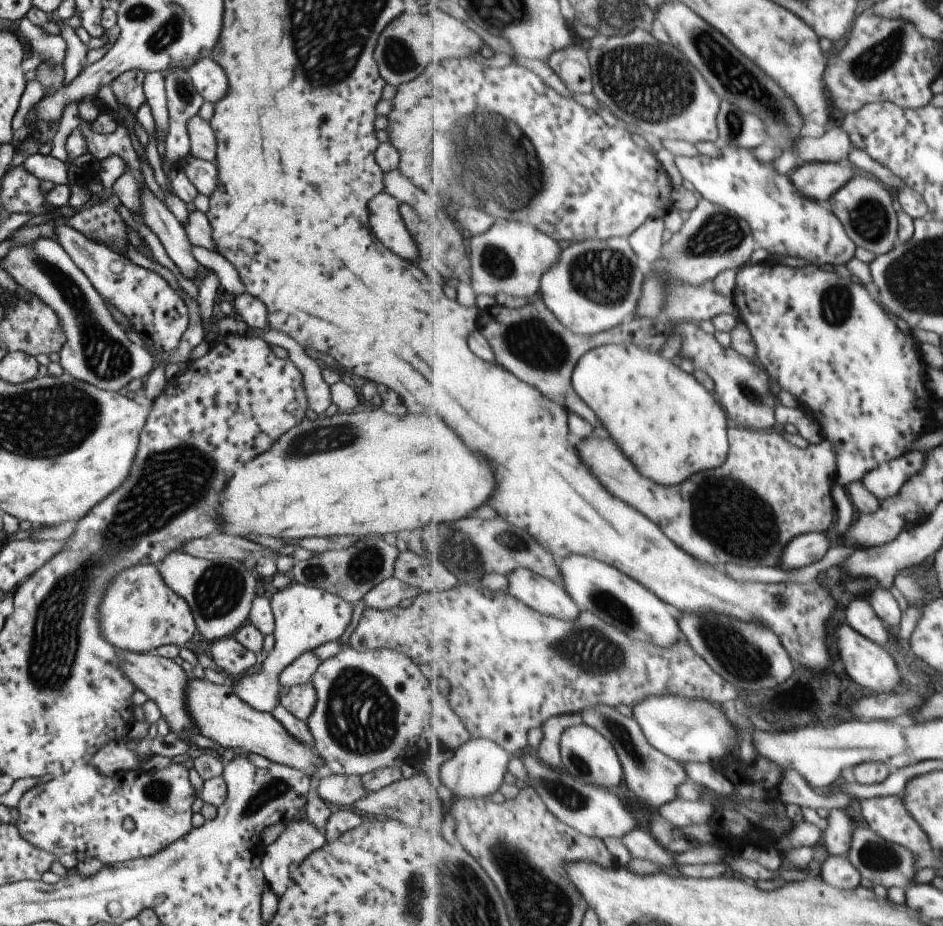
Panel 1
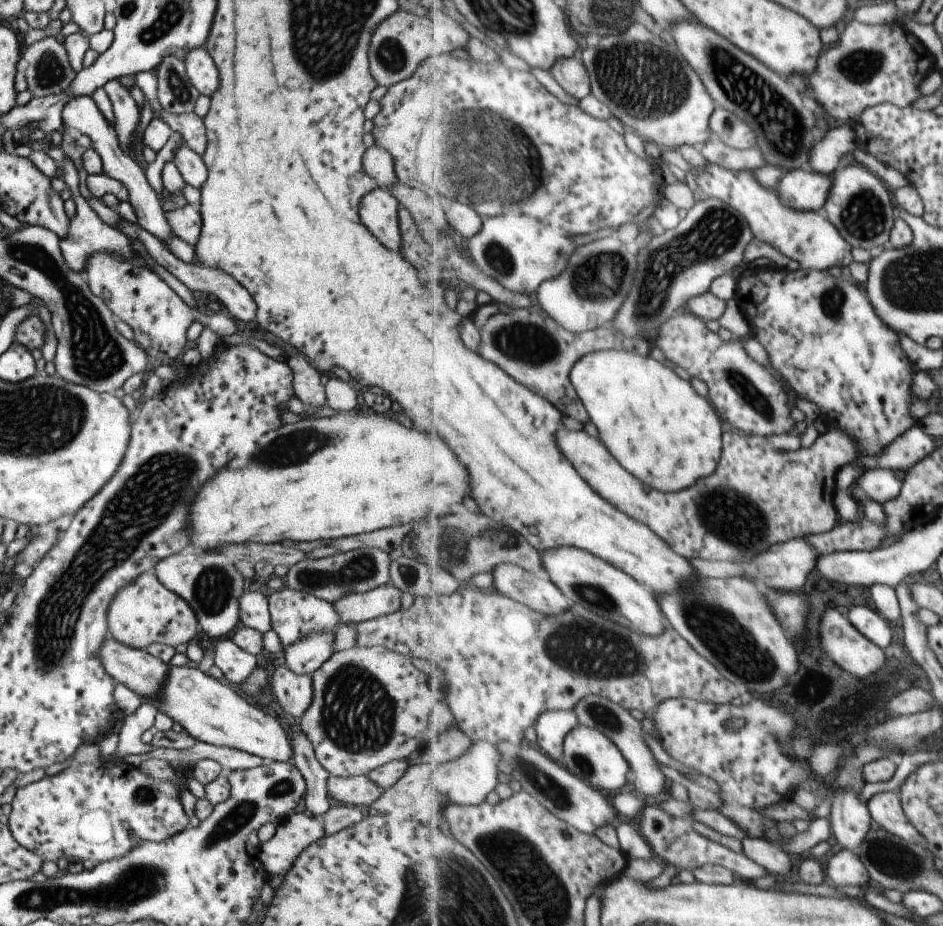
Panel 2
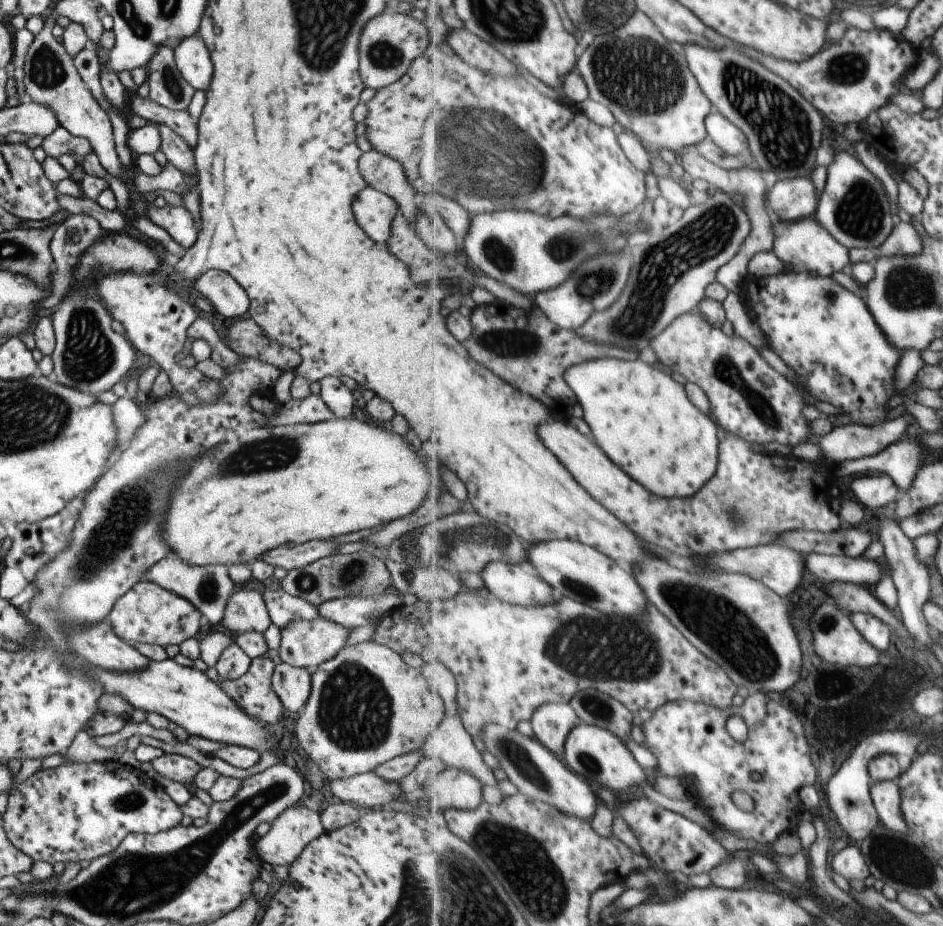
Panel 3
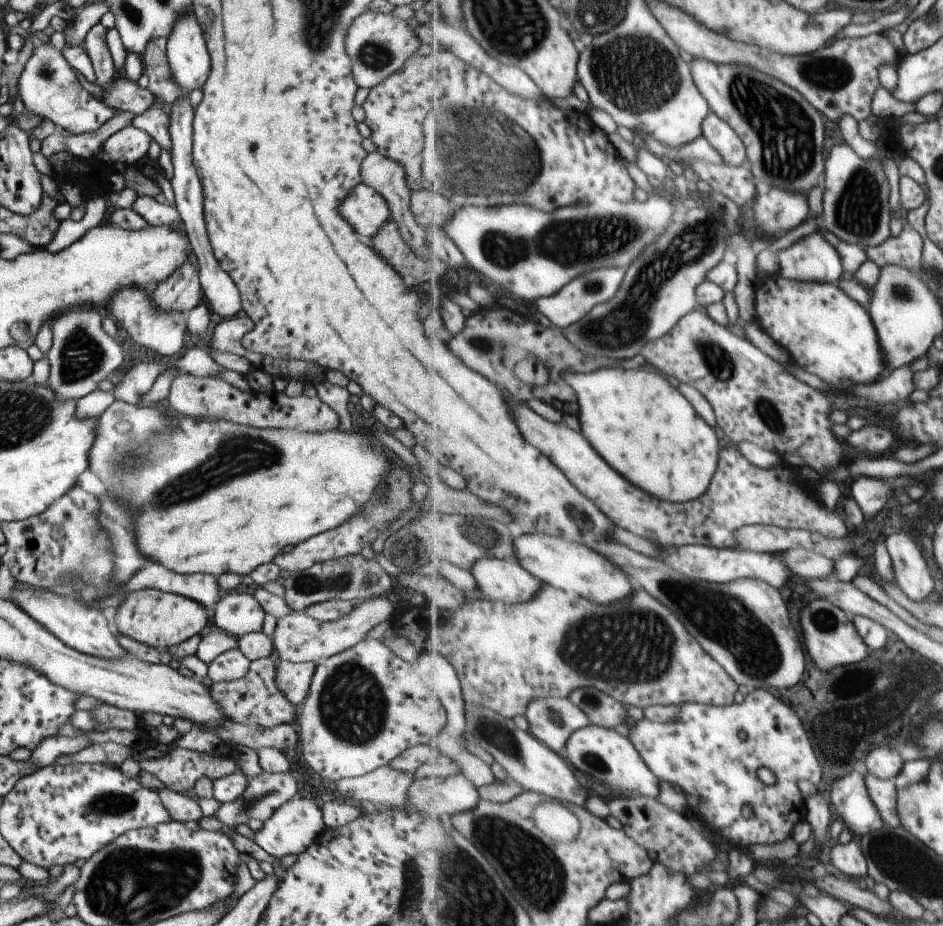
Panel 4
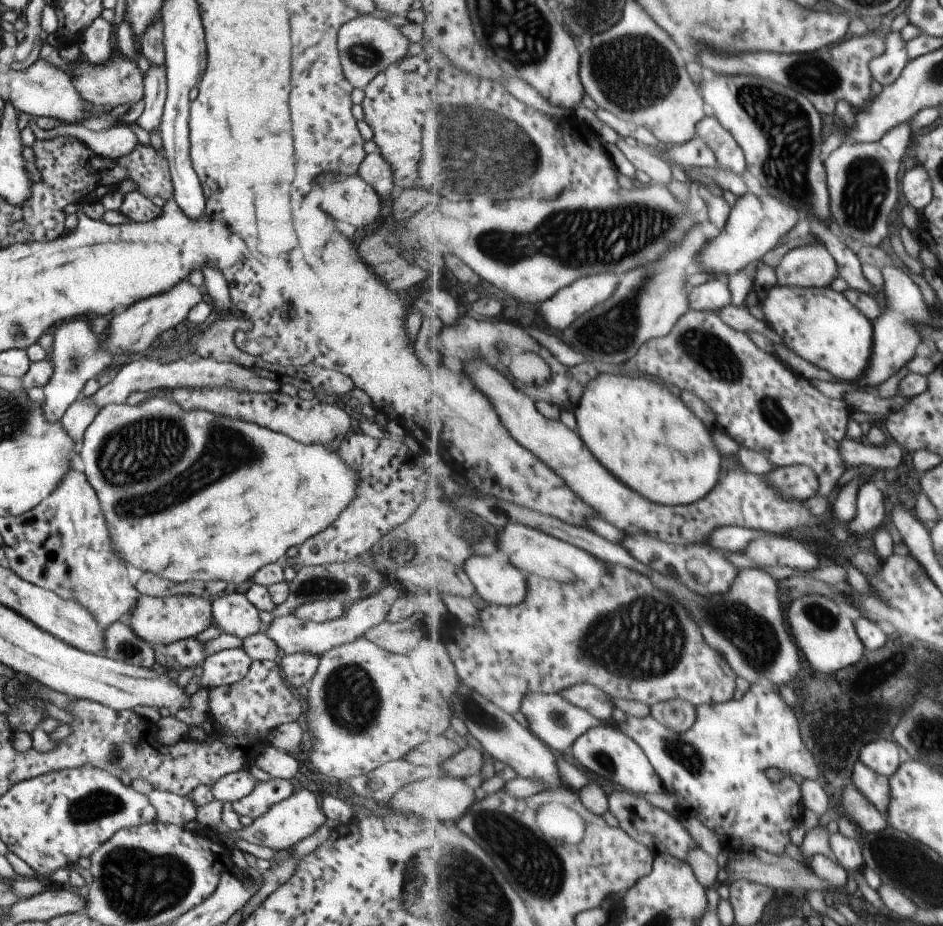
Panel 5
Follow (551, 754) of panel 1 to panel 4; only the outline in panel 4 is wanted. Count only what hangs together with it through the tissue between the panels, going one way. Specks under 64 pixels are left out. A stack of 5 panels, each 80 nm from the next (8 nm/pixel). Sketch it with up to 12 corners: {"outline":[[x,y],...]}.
{"outline":[[539,698],[525,714],[531,733],[560,755],[591,725],[568,698]]}

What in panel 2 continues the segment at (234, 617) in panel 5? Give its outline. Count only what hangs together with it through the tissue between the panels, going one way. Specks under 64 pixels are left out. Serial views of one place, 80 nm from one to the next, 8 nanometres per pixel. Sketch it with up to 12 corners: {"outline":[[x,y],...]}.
{"outline":[[240,596],[239,625],[265,634],[272,628],[266,596]]}

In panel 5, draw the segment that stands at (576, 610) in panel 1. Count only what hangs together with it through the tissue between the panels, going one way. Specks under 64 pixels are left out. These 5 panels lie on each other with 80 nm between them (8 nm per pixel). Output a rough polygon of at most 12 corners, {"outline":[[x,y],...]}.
{"outline":[[503,552],[463,568],[489,605],[518,606],[528,575]]}

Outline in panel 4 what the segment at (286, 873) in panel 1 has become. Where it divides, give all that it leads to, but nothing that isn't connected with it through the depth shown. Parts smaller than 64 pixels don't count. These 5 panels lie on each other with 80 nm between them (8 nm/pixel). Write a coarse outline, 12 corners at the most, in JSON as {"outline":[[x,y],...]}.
{"outline":[[311,798],[279,806],[253,842],[280,858],[301,853],[321,834]]}

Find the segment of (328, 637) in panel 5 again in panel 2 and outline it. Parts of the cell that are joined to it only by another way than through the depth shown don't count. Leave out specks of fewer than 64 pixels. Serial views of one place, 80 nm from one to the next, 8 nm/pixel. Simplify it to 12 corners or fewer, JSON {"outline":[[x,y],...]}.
{"outline":[[331,631],[282,648],[280,661],[310,675],[334,653]]}

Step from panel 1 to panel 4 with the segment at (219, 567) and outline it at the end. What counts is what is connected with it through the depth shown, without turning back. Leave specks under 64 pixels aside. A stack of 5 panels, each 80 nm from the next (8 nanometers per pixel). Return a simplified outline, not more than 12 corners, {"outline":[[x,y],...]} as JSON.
{"outline":[[147,562],[125,586],[152,589],[217,606],[217,576],[177,574]]}

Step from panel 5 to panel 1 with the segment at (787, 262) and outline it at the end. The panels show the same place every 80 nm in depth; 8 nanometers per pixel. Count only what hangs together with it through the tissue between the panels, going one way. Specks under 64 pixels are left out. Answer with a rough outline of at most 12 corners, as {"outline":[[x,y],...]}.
{"outline":[[755,150],[677,155],[700,198],[750,224],[773,256],[847,266],[829,201],[802,195]]}

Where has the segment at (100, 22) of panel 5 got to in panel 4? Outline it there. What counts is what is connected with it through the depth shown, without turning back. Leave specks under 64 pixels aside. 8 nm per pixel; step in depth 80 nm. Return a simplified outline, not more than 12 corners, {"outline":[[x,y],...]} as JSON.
{"outline":[[95,24],[81,47],[87,53],[94,84],[107,90],[116,70],[104,42]]}

